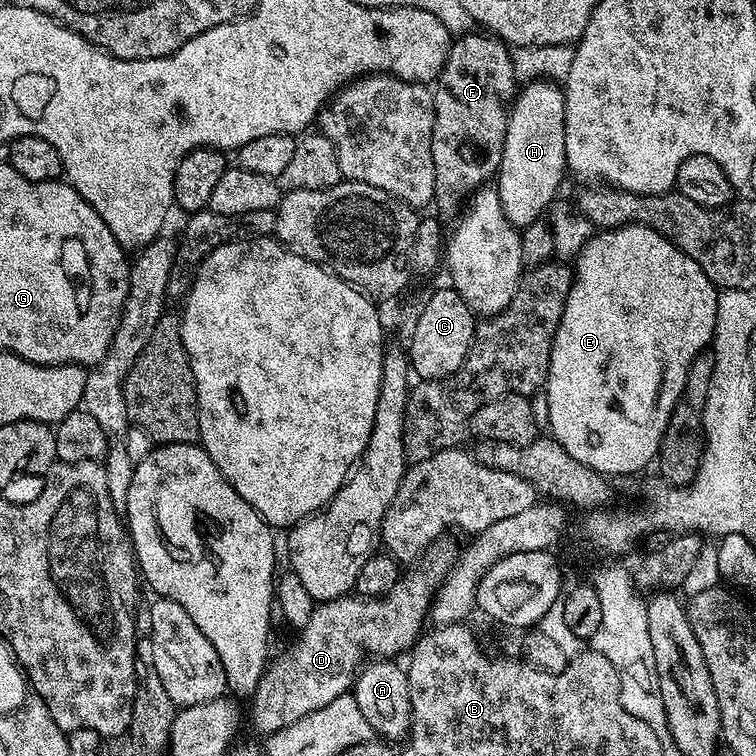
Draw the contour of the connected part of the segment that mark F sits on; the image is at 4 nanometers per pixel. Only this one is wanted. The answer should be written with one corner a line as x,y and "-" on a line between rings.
473,30
451,41
446,62
436,75
431,89
436,117
430,142
436,175
434,204
448,216
457,215
456,207
465,203
469,190
491,181
500,171
508,114
518,88
513,59
509,45
499,36

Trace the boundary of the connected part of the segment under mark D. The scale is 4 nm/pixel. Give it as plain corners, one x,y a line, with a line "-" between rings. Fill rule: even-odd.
442,538
424,553
420,562
422,563
420,572
405,571
386,595
368,599
349,594
317,603
313,607
310,621
299,629
296,642
288,652
282,653
278,658
273,657
265,667
262,678
259,679
258,686
250,698
252,722
255,728
267,736
288,728
298,718
304,718
306,714
320,710
327,703
334,702
335,698
347,695
355,685
357,671
365,656
394,658
402,651
404,653
409,651
419,639
424,628
422,626
424,618
426,622
434,595
457,557
458,547
448,541
448,538

